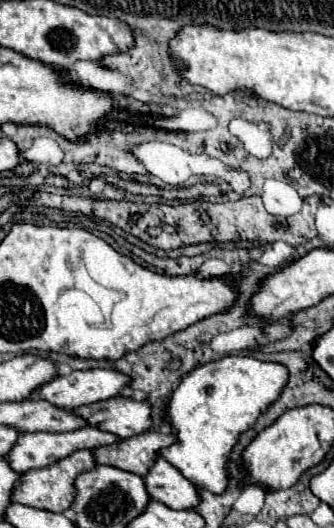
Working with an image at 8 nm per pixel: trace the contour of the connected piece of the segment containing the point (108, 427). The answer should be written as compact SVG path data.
M113 397L73 409L77 417L85 419L89 427L109 431L121 439L145 433L151 427L151 409L147 401L133 401L127 397Z

